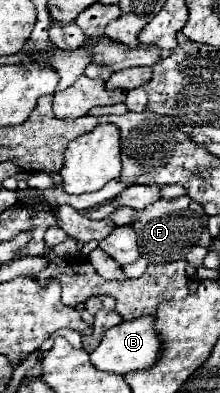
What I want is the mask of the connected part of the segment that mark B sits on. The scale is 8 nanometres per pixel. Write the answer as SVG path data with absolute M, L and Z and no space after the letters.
M139 316L127 322L121 322L113 328L109 328L101 340L101 344L89 354L91 364L97 370L103 372L113 372L113 374L127 374L133 370L147 368L149 364L155 364L159 356L159 338L153 332L153 318L149 316Z

